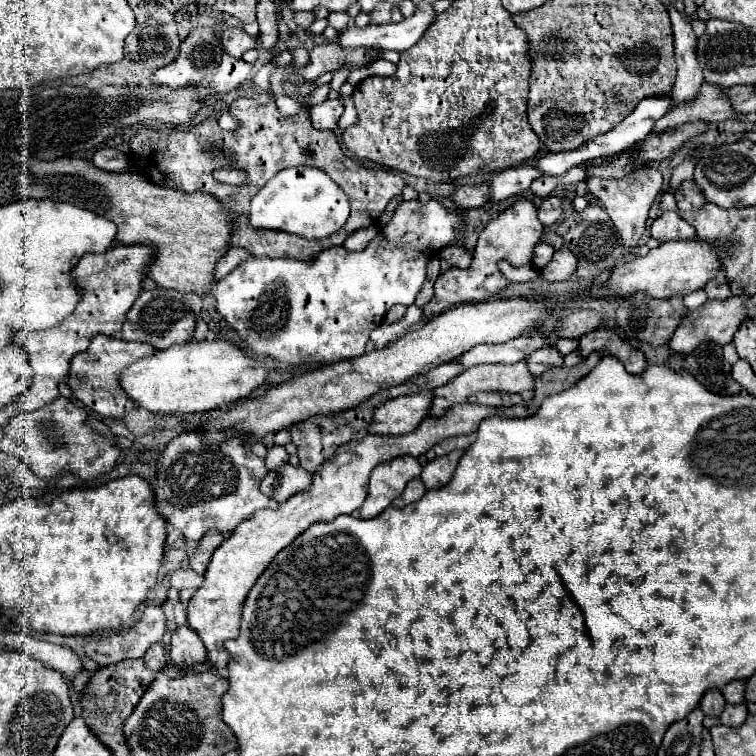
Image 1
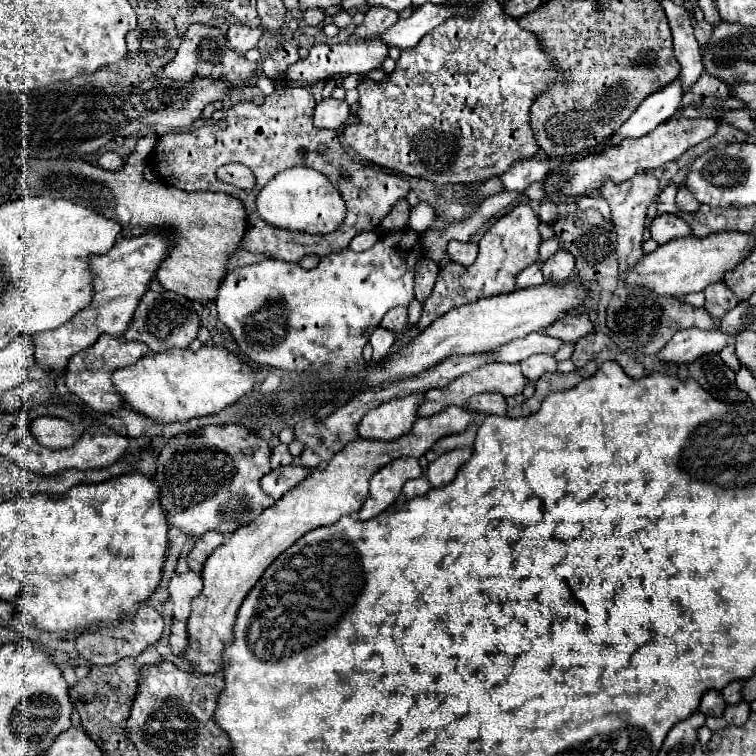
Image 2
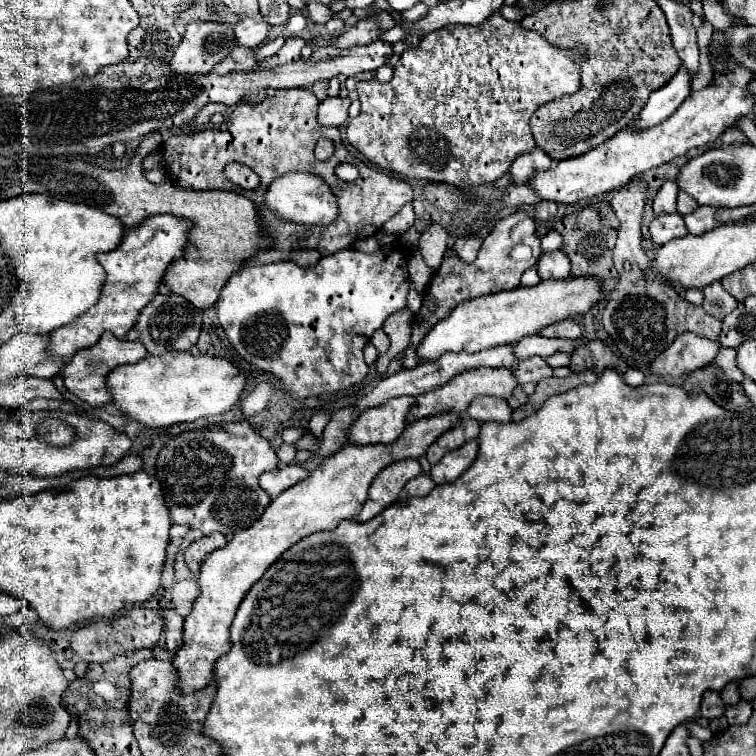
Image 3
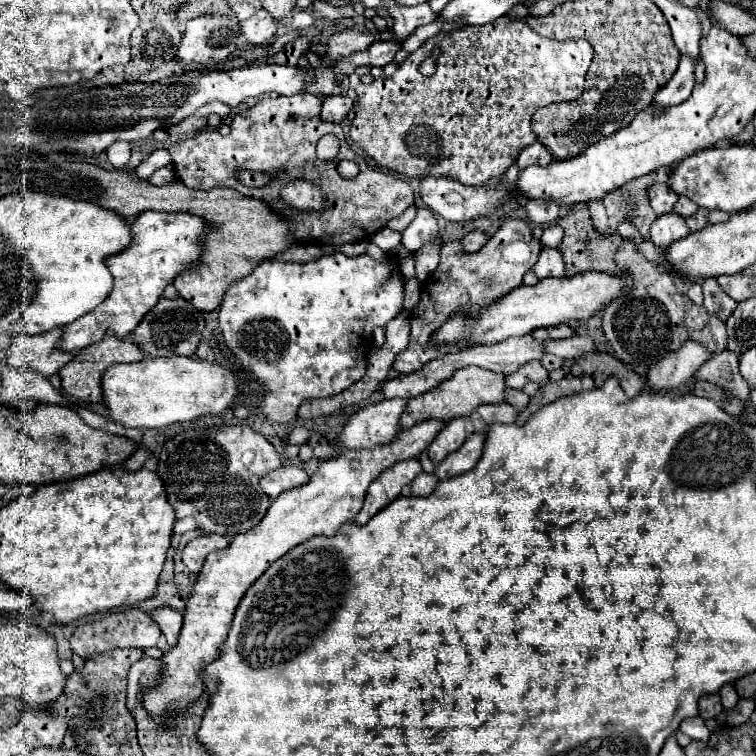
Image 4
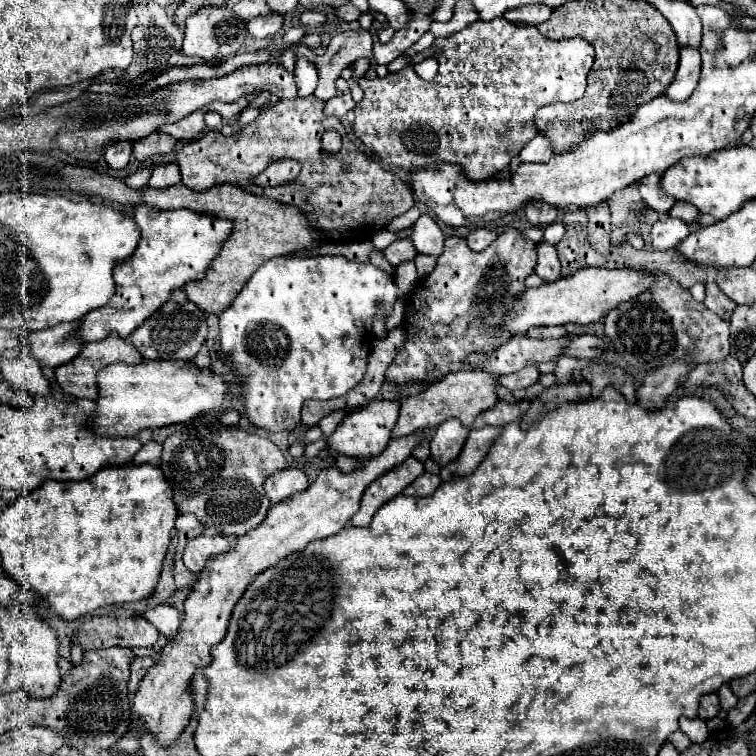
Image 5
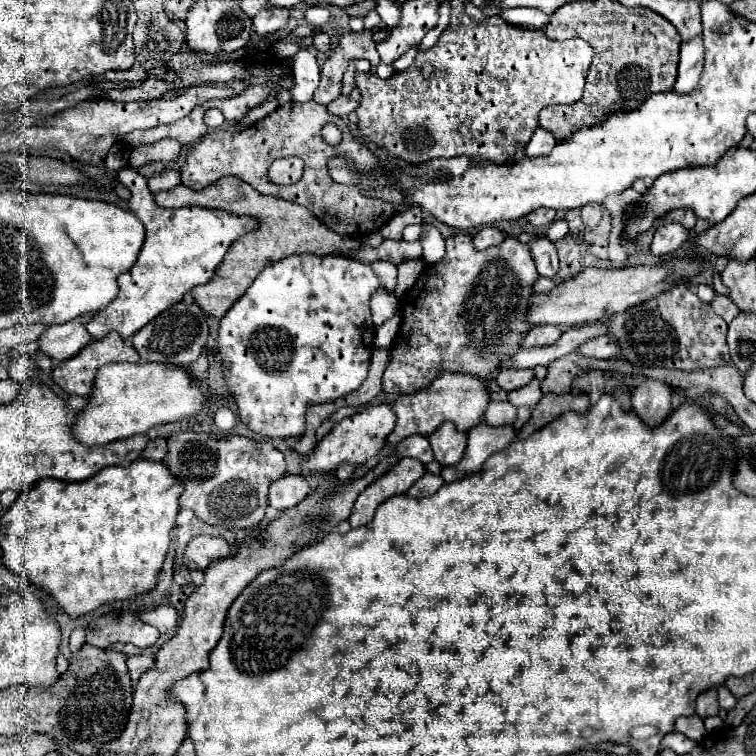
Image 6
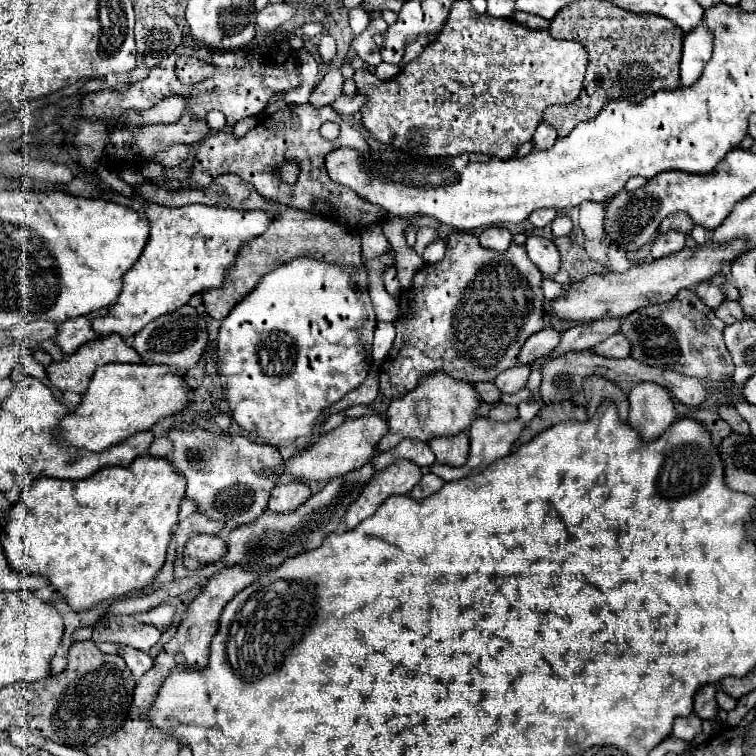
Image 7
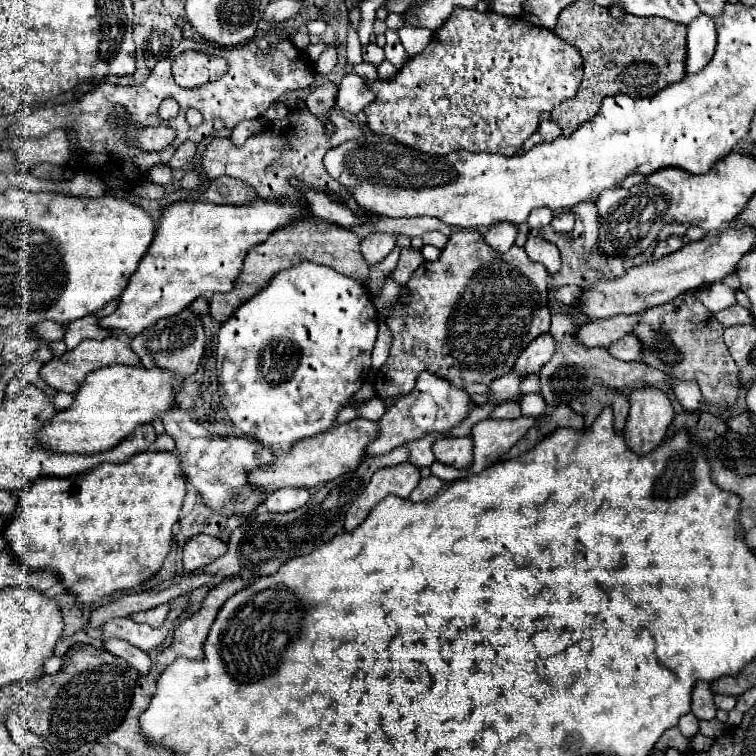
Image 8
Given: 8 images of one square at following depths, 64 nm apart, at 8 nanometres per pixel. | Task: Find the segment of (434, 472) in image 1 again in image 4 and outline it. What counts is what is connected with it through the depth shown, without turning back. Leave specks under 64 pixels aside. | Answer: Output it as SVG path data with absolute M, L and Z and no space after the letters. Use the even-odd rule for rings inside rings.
M474 432L460 450L448 454L448 458L436 466L436 470L434 470L436 478L450 480L454 476L460 476L460 474L472 470L482 456L482 448L484 448L484 432Z

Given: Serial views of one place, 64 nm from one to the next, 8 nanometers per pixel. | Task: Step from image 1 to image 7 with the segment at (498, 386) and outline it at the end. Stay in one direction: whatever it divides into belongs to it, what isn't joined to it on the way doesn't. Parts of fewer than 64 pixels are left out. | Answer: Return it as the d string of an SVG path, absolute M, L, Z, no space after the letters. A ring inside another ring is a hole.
M444 372L432 374L432 378L422 378L422 382L412 390L410 394L404 394L402 398L396 398L388 406L388 422L390 430L378 442L378 452L386 452L394 448L404 438L416 438L416 440L430 440L434 436L452 436L460 434L470 428L470 424L478 418L478 408L482 400L472 382L464 382L458 378L452 378Z

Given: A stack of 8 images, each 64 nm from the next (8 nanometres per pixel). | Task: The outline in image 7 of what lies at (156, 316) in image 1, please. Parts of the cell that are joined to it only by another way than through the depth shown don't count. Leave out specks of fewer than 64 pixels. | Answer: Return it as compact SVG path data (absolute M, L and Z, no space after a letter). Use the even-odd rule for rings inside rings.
M186 304L180 310L174 310L172 314L164 314L158 320L144 326L144 330L140 330L140 334L134 336L132 346L148 364L168 364L180 372L186 372L200 360L206 342L208 342L208 332L206 332L204 316L198 312L198 308Z

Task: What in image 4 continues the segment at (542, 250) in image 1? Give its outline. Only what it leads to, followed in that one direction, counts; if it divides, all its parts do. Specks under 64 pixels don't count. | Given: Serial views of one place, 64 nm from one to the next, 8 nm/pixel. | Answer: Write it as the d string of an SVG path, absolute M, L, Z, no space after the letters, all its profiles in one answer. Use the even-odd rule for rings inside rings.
M552 224L552 226L548 226L548 228L544 230L540 242L542 242L542 246L546 246L546 248L558 248L560 242L562 242L562 236L564 236L564 232L560 230L560 226L558 226L558 224Z

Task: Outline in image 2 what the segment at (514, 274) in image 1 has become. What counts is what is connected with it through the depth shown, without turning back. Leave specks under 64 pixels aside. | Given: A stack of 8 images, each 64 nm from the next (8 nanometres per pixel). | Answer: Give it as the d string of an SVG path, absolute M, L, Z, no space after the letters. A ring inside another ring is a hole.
M532 264L524 272L516 274L516 288L528 288L528 286L536 286L536 284L544 284L540 264Z

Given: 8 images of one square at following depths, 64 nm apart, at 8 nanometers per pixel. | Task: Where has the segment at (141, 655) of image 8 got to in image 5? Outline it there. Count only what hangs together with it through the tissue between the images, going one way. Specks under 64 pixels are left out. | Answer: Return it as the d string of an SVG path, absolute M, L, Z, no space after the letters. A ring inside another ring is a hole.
M146 656L146 658L134 658L132 660L132 664L130 664L130 682L128 682L128 690L132 694L138 690L140 682L142 682L142 678L146 674L146 670L152 668L154 664L156 664L156 660L150 658L150 656Z

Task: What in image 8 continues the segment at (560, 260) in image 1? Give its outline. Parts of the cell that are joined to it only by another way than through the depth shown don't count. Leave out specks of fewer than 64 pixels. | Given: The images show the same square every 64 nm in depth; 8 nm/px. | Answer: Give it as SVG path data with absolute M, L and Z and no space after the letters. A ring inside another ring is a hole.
M532 236L532 238L528 238L524 250L530 260L544 264L548 274L556 274L556 270L560 270L560 254L552 242L548 242L540 236Z

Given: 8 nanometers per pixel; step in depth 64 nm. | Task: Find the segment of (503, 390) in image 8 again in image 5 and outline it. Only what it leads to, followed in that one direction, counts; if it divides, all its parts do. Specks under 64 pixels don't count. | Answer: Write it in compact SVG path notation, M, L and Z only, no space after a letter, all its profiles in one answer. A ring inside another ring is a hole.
M526 366L524 370L518 370L514 374L500 376L500 384L506 386L508 390L520 390L520 388L526 388L526 386L538 382L538 380L540 380L538 366Z

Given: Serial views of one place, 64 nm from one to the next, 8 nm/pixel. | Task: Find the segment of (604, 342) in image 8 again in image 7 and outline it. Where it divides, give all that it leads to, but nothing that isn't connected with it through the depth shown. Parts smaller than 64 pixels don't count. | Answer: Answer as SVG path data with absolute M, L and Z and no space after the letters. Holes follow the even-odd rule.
M606 318L606 320L596 320L596 322L590 322L590 324L578 324L578 326L572 326L568 328L562 338L560 338L560 344L552 350L552 354L548 356L540 356L534 360L534 364L546 364L548 360L554 360L566 352L572 352L572 350L588 350L596 344L600 344L602 340L606 340L608 336L616 334L620 328L620 320L618 318Z

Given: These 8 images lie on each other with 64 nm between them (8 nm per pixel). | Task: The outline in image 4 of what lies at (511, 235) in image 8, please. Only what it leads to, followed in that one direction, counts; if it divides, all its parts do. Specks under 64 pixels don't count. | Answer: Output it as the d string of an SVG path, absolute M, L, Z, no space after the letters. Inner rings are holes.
M480 230L470 232L470 234L466 234L466 236L460 240L460 244L462 244L462 248L464 248L466 254L478 252L486 242L488 242L488 236L486 236L484 232L480 232Z

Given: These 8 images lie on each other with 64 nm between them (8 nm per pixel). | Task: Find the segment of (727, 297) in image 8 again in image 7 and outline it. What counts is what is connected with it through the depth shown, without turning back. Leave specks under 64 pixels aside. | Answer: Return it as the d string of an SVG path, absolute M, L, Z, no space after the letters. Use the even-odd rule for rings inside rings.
M708 282L698 284L696 294L698 294L698 296L700 296L700 300L702 300L706 306L710 306L712 310L714 310L722 300L724 300L722 290L720 290L718 286L714 286L714 284L708 284Z

